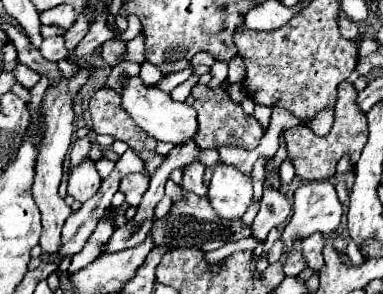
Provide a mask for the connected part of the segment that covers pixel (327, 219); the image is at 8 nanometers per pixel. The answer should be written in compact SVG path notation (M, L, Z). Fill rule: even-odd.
M307 182L297 188L293 208L293 218L281 238L287 252L291 252L295 238L305 238L313 232L335 232L343 216L343 204L339 202L331 182Z

